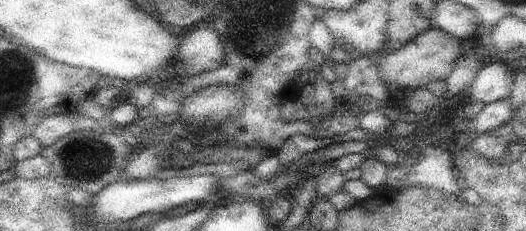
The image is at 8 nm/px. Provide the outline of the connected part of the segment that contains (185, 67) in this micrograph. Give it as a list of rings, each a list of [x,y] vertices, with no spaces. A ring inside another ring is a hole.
[[[199,27],[186,35],[177,48],[172,73],[177,76],[215,71],[223,65],[223,43],[211,27]]]

